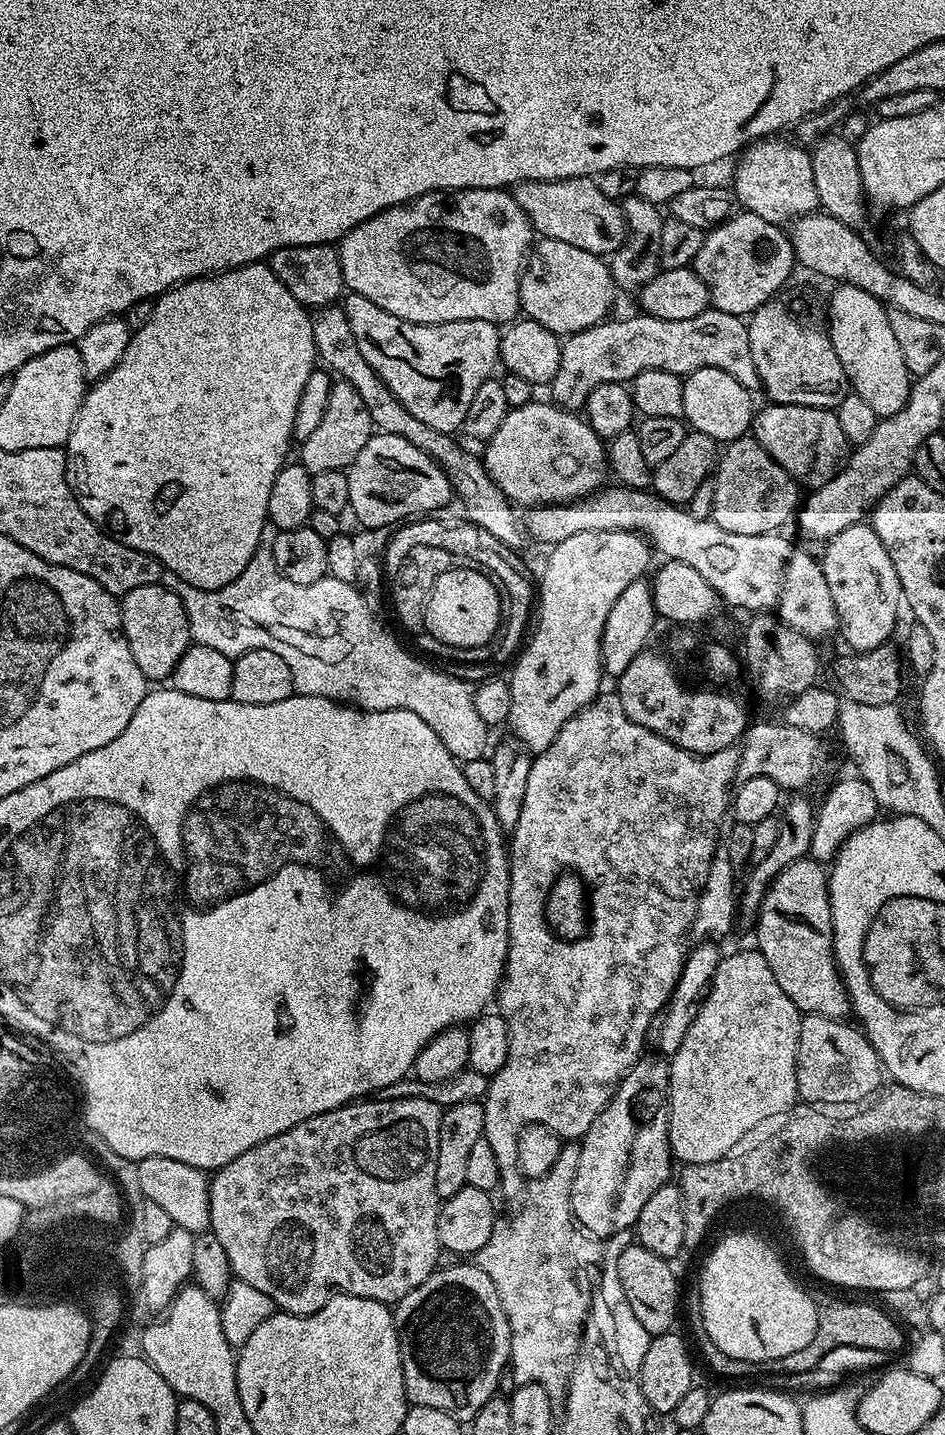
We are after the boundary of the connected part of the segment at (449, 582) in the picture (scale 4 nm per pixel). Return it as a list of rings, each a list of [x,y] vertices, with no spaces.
[[[454,566],[446,574],[434,582],[434,590],[430,590],[430,598],[424,611],[424,632],[433,635],[436,644],[449,644],[452,648],[482,648],[492,643],[492,636],[500,621],[500,594],[491,576],[483,571],[475,572],[472,568]]]

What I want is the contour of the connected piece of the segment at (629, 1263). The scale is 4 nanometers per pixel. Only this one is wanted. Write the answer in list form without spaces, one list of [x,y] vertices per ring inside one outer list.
[[[638,1242],[628,1244],[618,1258],[618,1282],[622,1282],[622,1294],[626,1294],[634,1318],[642,1322],[649,1337],[661,1336],[677,1327],[676,1311],[682,1308],[682,1285],[676,1281],[672,1267],[669,1261],[658,1258],[658,1254],[650,1254],[650,1250]]]

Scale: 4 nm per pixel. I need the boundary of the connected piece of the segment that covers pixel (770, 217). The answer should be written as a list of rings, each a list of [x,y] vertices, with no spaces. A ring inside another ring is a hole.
[[[780,134],[765,136],[763,140],[754,140],[739,153],[736,164],[736,177],[730,181],[730,187],[736,194],[739,207],[745,212],[758,214],[758,218],[766,218],[766,222],[784,226],[799,216],[817,211],[820,199],[814,190],[814,170],[812,157],[807,147],[801,146],[795,139],[783,140]]]

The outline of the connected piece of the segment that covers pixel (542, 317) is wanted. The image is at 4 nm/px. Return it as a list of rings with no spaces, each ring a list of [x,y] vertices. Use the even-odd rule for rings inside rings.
[[[549,236],[537,239],[520,273],[520,310],[527,319],[546,326],[554,335],[567,338],[609,319],[612,303],[618,297],[618,289],[607,263],[590,250],[578,250],[570,242],[558,242]]]

